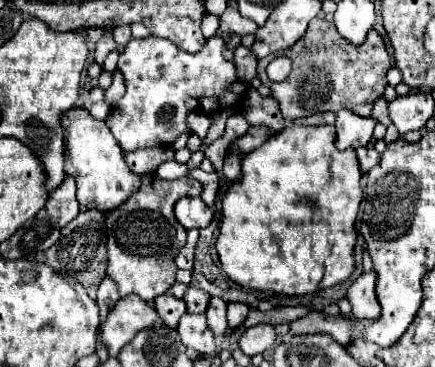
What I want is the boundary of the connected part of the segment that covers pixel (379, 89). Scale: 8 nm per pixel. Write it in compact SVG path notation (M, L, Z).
M313 18L313 22L309 22L305 36L297 40L289 50L281 52L293 62L293 70L287 76L287 80L271 82L267 78L265 68L275 56L267 56L259 60L257 76L265 86L271 88L271 96L279 102L281 114L287 120L297 120L317 112L337 112L341 108L347 108L367 118L371 116L375 98L383 96L383 90L387 86L385 74L391 68L391 56L387 54L387 48L379 32L369 30L365 42L357 46L341 38L337 32L331 34L327 24L329 22L323 18Z

